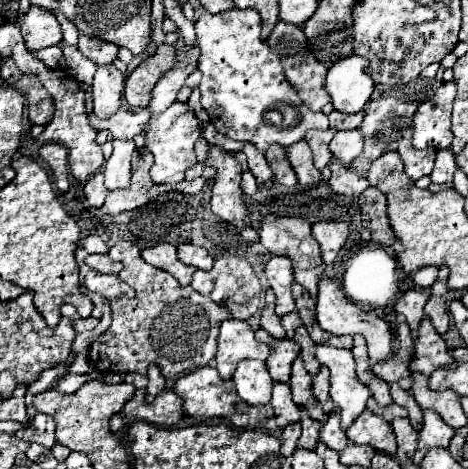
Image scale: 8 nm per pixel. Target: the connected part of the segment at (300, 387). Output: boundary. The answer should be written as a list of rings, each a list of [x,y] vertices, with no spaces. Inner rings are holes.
[[[297,358],[297,360],[293,362],[289,386],[291,386],[291,392],[293,392],[293,402],[295,402],[295,404],[307,406],[309,400],[313,400],[313,392],[311,392],[311,374],[303,368],[301,358]]]

